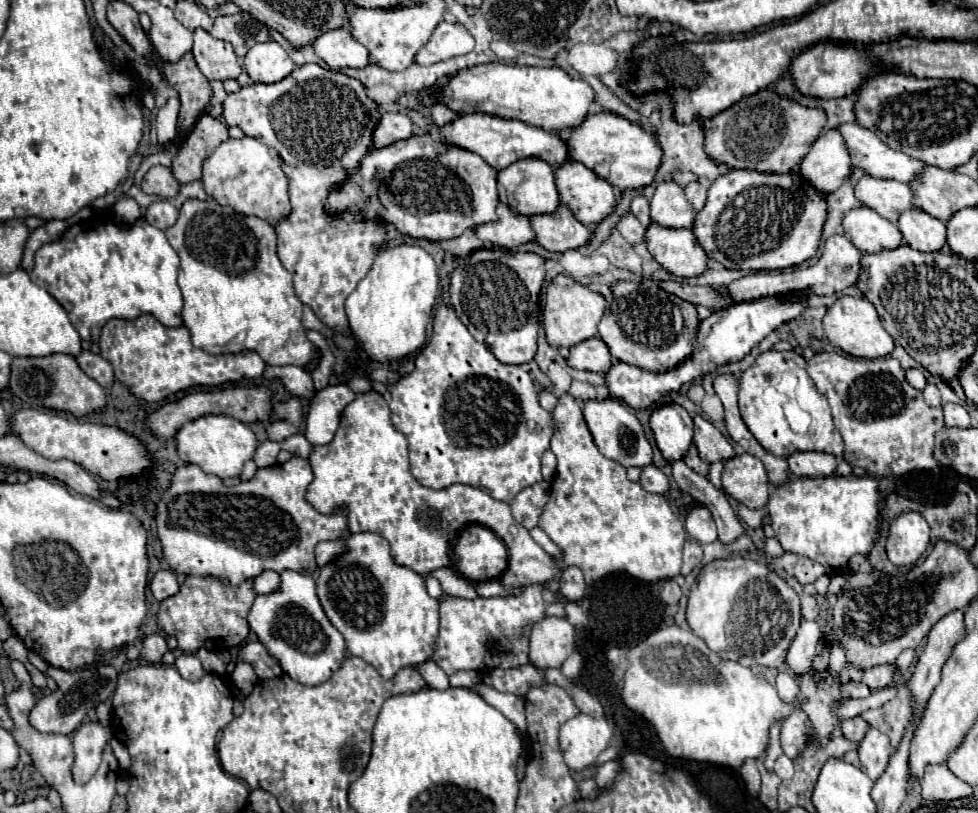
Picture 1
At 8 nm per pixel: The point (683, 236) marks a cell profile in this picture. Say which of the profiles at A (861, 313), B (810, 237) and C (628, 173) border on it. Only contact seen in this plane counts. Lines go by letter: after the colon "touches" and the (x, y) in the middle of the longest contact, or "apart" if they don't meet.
A: apart
B: touches (699, 243)
C: apart

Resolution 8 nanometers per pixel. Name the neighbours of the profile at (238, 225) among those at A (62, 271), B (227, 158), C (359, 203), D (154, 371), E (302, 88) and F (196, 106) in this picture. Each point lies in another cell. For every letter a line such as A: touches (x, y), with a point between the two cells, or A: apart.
A: touches (177, 275)
B: touches (242, 214)
C: apart
D: touches (220, 354)
E: touches (286, 269)
F: apart

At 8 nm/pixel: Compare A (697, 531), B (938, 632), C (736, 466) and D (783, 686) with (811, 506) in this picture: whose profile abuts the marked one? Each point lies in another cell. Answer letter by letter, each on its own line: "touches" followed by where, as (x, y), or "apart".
A: apart
B: apart
C: touches (768, 498)
D: apart

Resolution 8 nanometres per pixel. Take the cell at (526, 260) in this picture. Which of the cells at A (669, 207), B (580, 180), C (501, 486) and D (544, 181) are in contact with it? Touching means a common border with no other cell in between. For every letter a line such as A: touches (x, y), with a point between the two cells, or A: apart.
A: apart
B: apart
C: touches (480, 340)
D: apart

